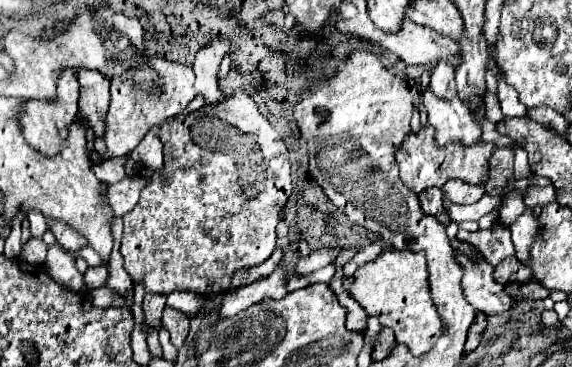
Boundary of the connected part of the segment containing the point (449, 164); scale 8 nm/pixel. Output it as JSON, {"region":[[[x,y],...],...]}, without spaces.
{"region":[[[432,126],[420,130],[418,134],[408,134],[404,144],[396,150],[396,162],[398,162],[398,168],[400,168],[400,180],[410,190],[414,190],[416,194],[420,194],[422,190],[426,190],[430,186],[440,188],[450,178],[458,178],[458,180],[464,180],[468,184],[478,184],[482,180],[488,180],[488,158],[492,154],[494,144],[480,142],[478,146],[460,146],[458,142],[452,142],[452,144],[448,144],[444,148],[446,150],[436,146]]]}

